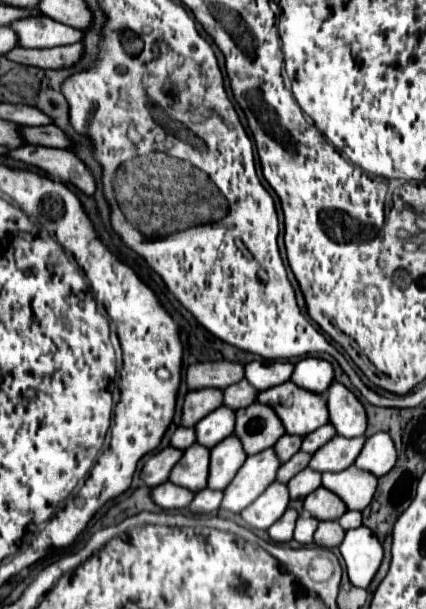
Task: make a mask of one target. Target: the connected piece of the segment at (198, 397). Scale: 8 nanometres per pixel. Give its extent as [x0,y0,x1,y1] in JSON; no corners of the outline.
[181,388,223,428]

